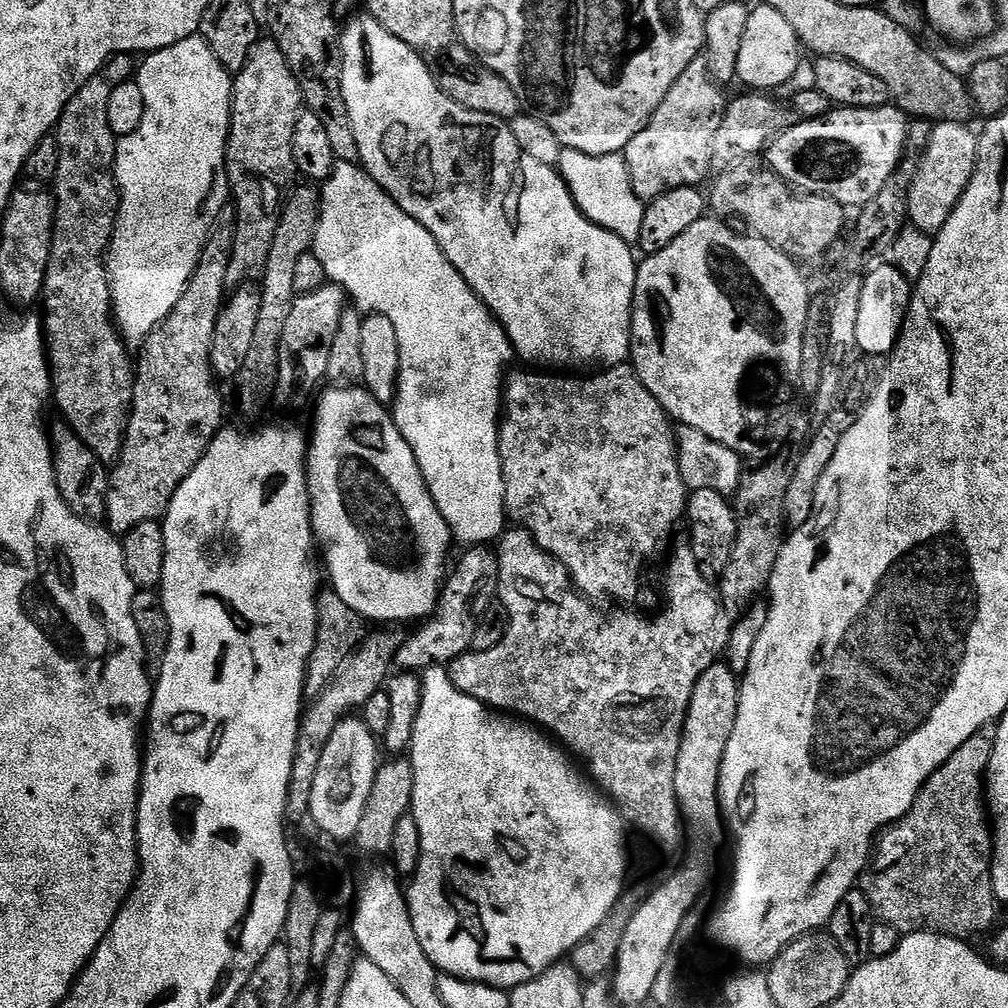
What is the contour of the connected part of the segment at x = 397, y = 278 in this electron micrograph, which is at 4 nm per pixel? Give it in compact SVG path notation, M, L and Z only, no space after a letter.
M340 162L332 169L327 180L323 181L320 192L320 217L318 218L318 230L312 243L312 252L322 264L327 279L331 283L340 285L350 297L351 303L361 313L374 316L385 316L394 325L394 334L398 334L398 354L400 355L400 373L396 383L396 399L391 405L390 411L393 420L396 421L402 438L414 450L414 458L422 470L422 478L442 514L442 518L448 523L448 529L453 537L460 540L464 546L488 546L488 543L499 541L506 531L506 513L504 511L504 475L502 474L502 462L500 461L500 417L502 415L502 389L506 379L506 369L511 360L514 360L512 343L508 335L504 333L504 327L493 316L492 311L485 306L472 293L472 288L458 274L458 270L446 258L446 254L438 246L435 238L427 232L410 214L404 211L387 196L377 184L368 177L363 167L352 162Z

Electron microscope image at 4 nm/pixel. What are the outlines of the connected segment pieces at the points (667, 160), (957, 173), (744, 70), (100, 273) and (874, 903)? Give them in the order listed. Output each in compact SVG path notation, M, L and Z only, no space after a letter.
M698 58L682 70L682 78L670 86L670 94L662 98L662 106L654 110L646 127L634 134L622 155L634 194L638 194L640 200L647 202L670 190L695 188L709 179L714 134L718 134L718 126L722 126L726 107L726 96L720 92L723 92L721 87L710 78L707 62Z
M943 122L933 127L929 145L925 148L909 190L907 219L911 227L929 234L940 232L942 226L946 226L950 214L954 214L954 206L958 206L966 186L970 186L978 158L978 136L968 127L967 123Z
M758 4L749 11L746 22L746 33L743 34L741 53L738 54L739 83L744 83L749 89L768 92L783 84L787 85L795 74L800 59L798 59L800 43L789 22L778 10L773 10L763 4Z
M128 54L113 56L95 72L88 81L70 98L70 102L62 110L60 121L56 123L54 135L56 145L58 146L58 170L54 177L54 199L56 202L56 217L52 227L52 249L50 250L50 262L46 266L46 278L44 279L44 291L42 293L42 327L46 337L46 351L48 354L48 363L52 369L52 391L54 393L54 404L60 407L60 412L66 423L71 426L82 438L82 442L94 452L98 459L105 462L115 461L120 454L120 447L124 444L124 429L128 426L128 414L132 406L132 386L134 383L134 364L128 355L129 349L126 347L124 339L120 336L120 329L116 327L116 321L112 315L112 291L108 286L108 266L106 257L108 255L108 246L112 243L112 234L116 231L116 213L120 210L120 190L116 186L116 141L117 136L112 133L112 127L108 121L108 111L110 110L110 94L120 84L127 84L133 79L134 64L132 68L133 57Z
M992 726L966 738L966 742L962 742L962 746L958 746L947 762L934 770L931 778L922 785L905 816L879 837L880 857L871 861L858 884L873 913L901 934L936 933L949 936L953 942L972 942L983 932L991 933L997 923L998 901L992 889L990 863L994 836L986 815L986 773L995 741L996 728Z

